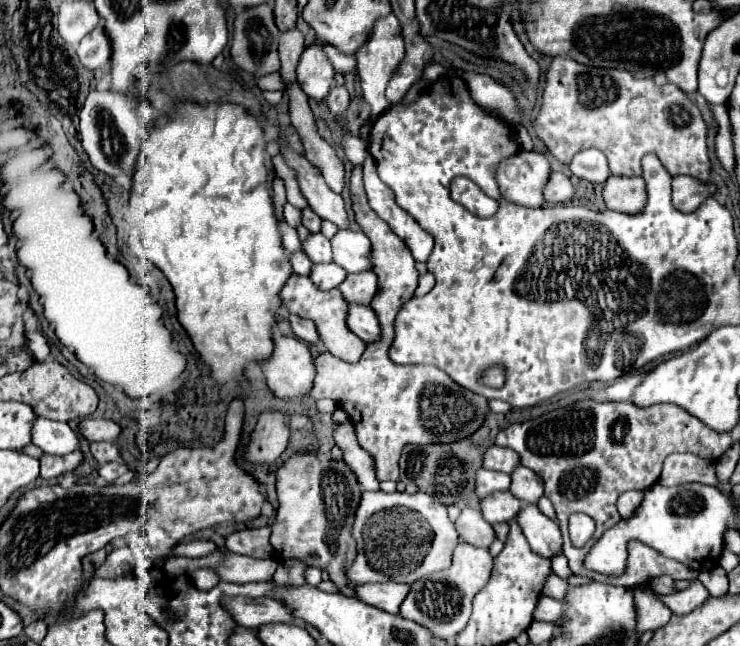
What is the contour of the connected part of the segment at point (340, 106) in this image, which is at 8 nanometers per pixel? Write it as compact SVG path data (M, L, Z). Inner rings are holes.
M333 85L331 87L331 91L327 95L327 105L329 105L331 113L341 115L347 109L349 101L351 101L351 95L349 95L349 91L347 91L345 85Z

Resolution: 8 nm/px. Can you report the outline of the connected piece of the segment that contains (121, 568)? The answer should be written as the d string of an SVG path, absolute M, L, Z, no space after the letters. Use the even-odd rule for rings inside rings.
M121 547L107 555L107 561L97 569L97 577L117 579L117 577L129 575L129 571L131 571L131 549Z

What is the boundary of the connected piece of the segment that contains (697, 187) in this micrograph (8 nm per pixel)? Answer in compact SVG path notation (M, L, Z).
M677 177L677 183L673 183L673 205L683 213L691 213L713 193L715 185L711 183L703 183L693 177Z

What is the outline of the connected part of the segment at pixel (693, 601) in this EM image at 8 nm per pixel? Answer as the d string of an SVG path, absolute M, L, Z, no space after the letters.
M693 581L689 589L679 591L679 595L667 595L667 599L663 599L663 603L667 603L667 607L671 607L671 611L675 615L687 615L693 609L701 607L707 599L709 599L709 591L703 587L703 583Z

